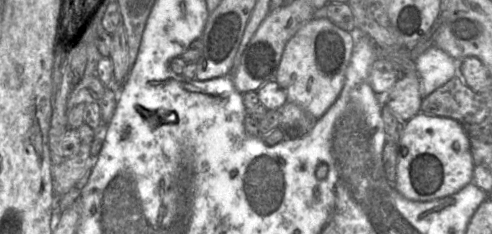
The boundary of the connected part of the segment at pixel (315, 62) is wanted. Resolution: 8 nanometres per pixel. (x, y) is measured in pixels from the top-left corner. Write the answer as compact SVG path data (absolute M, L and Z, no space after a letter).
M328 17L313 18L287 42L275 81L286 91L288 101L302 107L314 119L323 117L338 99L355 43L355 33L345 31Z

